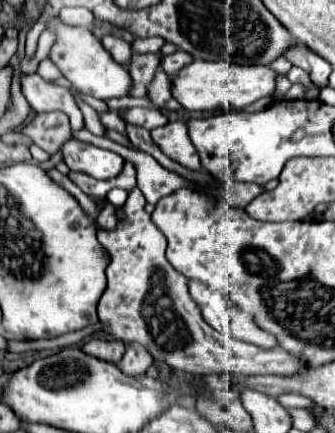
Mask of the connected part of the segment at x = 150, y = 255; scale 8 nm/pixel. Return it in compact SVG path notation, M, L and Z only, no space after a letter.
M136 188L120 208L124 210L124 222L118 220L114 230L98 230L98 240L108 250L112 262L106 270L108 288L98 304L102 330L98 330L96 336L116 338L120 342L138 342L154 356L154 360L192 374L226 372L234 376L286 376L304 370L306 362L282 348L264 350L232 336L224 336L204 322L200 308L188 294L188 280L166 260L166 238L152 224L144 204L146 200Z

